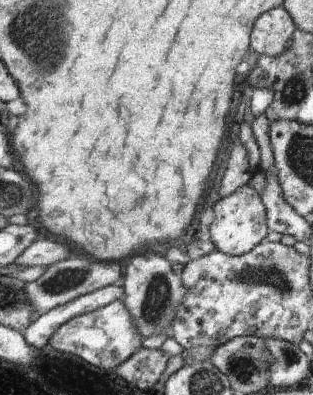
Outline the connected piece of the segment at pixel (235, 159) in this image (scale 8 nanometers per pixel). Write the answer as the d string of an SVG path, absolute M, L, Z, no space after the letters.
M238 138L232 142L227 165L220 180L221 185L217 191L219 198L226 198L238 188L242 188L253 173L248 166L246 149Z

